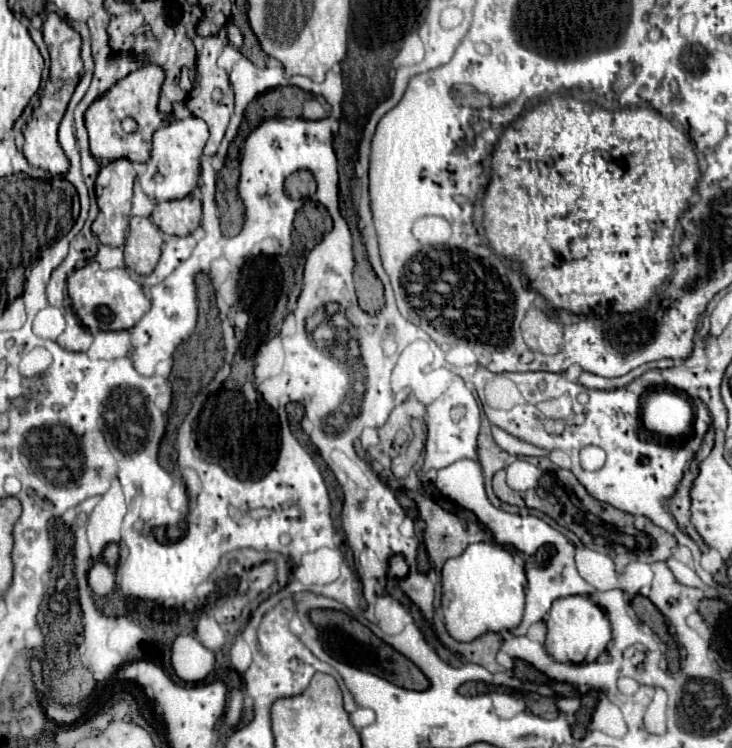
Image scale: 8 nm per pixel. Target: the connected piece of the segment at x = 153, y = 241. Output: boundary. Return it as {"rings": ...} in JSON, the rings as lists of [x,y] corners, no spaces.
{"rings":[[[132,217],[124,245],[124,261],[138,275],[150,275],[160,259],[164,233],[146,217]]]}

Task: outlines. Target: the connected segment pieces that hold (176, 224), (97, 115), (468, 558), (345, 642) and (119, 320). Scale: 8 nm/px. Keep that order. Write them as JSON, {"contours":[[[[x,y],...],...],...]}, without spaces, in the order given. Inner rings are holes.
{"contours":[[[[184,197],[178,201],[158,203],[150,219],[168,235],[186,237],[190,235],[202,219],[202,203],[198,197]]],[[[146,63],[140,69],[128,73],[112,89],[102,93],[84,113],[84,125],[90,137],[90,153],[94,159],[128,159],[146,163],[152,149],[152,133],[162,125],[162,115],[158,113],[158,95],[164,81],[164,71],[156,63]],[[132,117],[136,121],[136,131],[126,133],[122,121]]],[[[482,541],[468,545],[462,555],[448,559],[442,569],[442,609],[448,633],[456,641],[474,641],[486,631],[498,633],[516,627],[524,615],[524,585],[526,585],[525,565],[518,554],[508,551],[496,542]]],[[[316,609],[316,611],[310,613],[310,619],[320,633],[320,641],[324,645],[324,649],[332,657],[336,657],[338,661],[344,661],[348,665],[366,669],[366,671],[370,671],[374,675],[380,675],[380,677],[384,677],[384,679],[388,679],[388,681],[392,681],[400,687],[406,687],[406,689],[414,689],[414,691],[428,689],[428,679],[424,677],[424,673],[412,661],[408,661],[402,653],[398,653],[388,643],[384,643],[380,637],[376,637],[366,625],[358,623],[356,619],[348,617],[346,613]]],[[[90,261],[68,277],[68,295],[72,299],[72,311],[92,333],[132,329],[150,309],[150,301],[146,299],[142,285],[134,281],[126,269],[102,271],[96,261]]]]}

